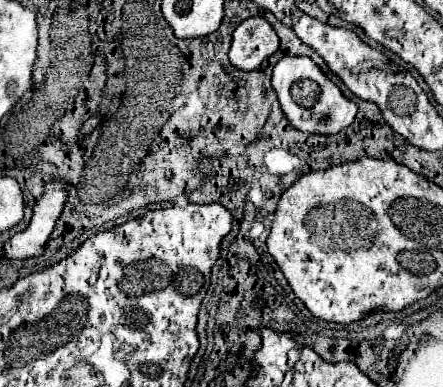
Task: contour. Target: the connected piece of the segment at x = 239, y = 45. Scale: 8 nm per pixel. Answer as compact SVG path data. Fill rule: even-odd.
M260 16L244 20L232 34L228 52L230 64L238 70L256 70L268 56L278 50L278 36L274 28Z

